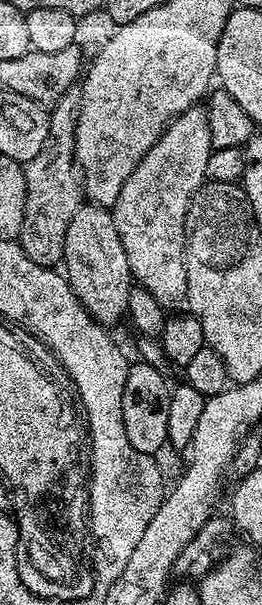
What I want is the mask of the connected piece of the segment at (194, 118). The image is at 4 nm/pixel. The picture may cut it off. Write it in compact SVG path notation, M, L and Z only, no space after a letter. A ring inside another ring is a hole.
M199 105L193 106L178 115L164 129L163 135L153 145L153 149L149 149L149 153L141 157L137 169L129 173L129 181L125 181L121 197L117 197L111 211L113 221L117 225L117 233L121 237L121 245L125 245L125 257L129 257L132 280L149 293L153 293L153 297L168 313L175 313L187 307L187 266L183 260L185 254L183 226L187 220L192 197L207 179L207 166L212 150L206 110Z

